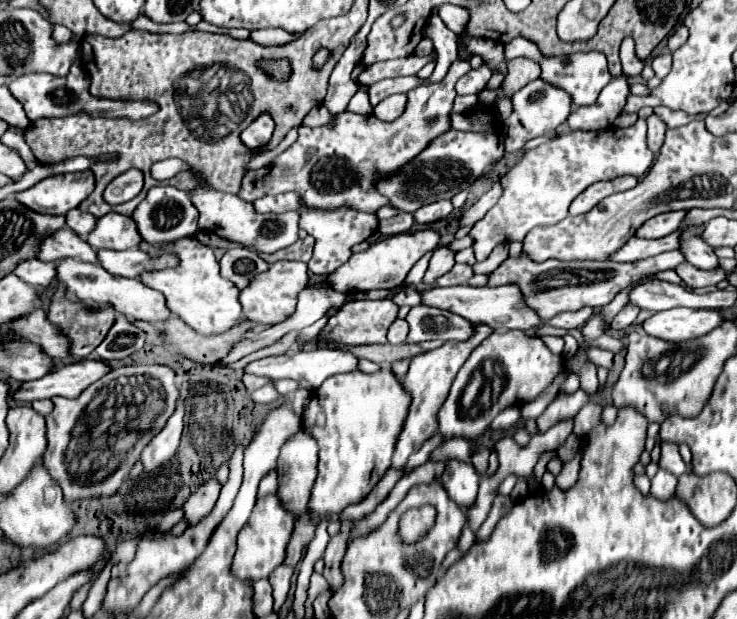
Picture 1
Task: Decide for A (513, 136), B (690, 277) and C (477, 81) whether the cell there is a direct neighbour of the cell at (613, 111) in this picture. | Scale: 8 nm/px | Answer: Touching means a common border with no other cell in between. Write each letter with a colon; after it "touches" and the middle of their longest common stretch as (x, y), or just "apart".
A: touches (569, 115)
B: apart
C: apart

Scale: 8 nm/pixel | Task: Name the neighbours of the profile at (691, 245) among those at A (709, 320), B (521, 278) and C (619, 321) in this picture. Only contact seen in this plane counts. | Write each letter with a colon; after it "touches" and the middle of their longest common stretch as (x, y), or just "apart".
A: apart
B: touches (683, 253)
C: apart

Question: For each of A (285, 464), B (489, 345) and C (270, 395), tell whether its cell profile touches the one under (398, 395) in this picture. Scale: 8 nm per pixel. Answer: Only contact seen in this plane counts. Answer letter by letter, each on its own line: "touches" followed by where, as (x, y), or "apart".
A: touches (317, 465)
B: apart
C: apart

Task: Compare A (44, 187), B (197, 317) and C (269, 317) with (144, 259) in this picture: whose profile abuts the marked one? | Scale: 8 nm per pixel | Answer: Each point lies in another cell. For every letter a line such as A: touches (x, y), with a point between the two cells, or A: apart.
A: apart
B: touches (167, 267)
C: apart

